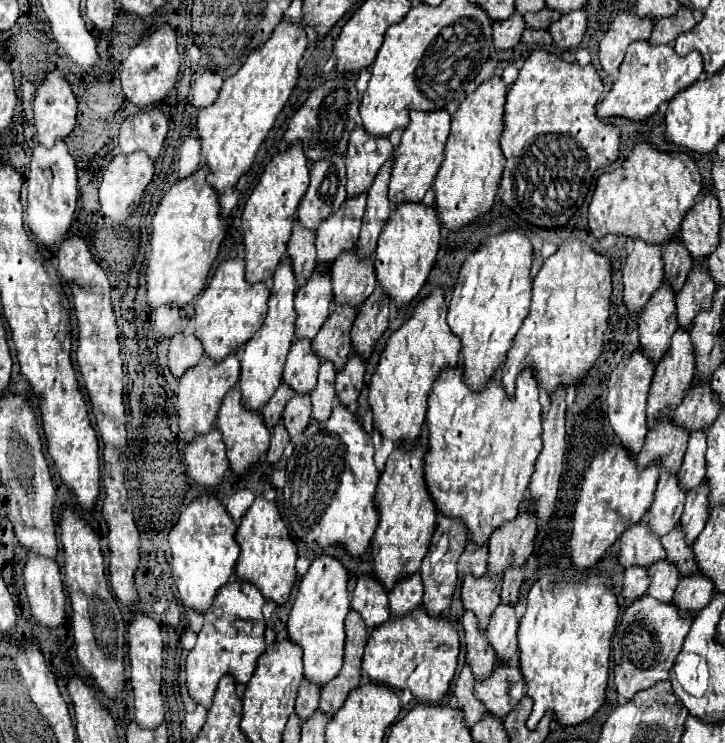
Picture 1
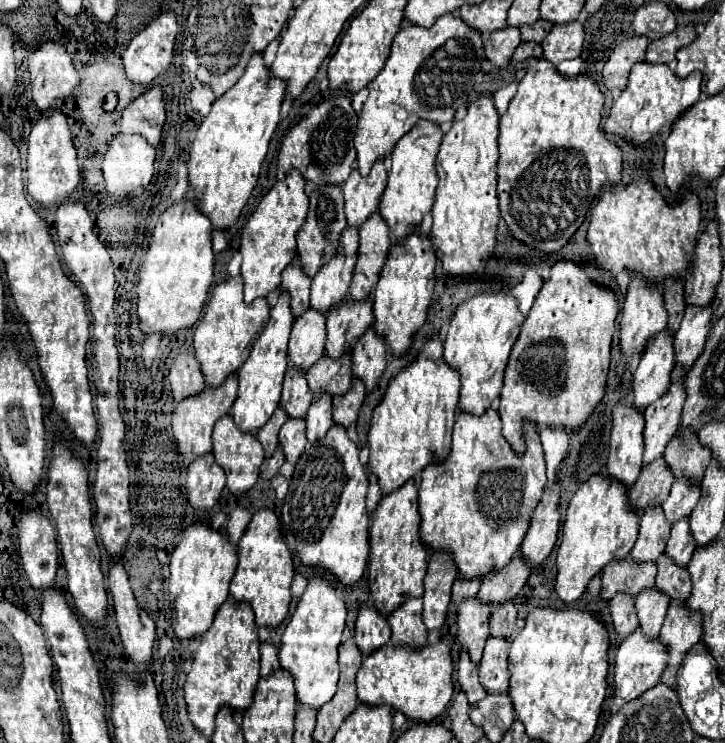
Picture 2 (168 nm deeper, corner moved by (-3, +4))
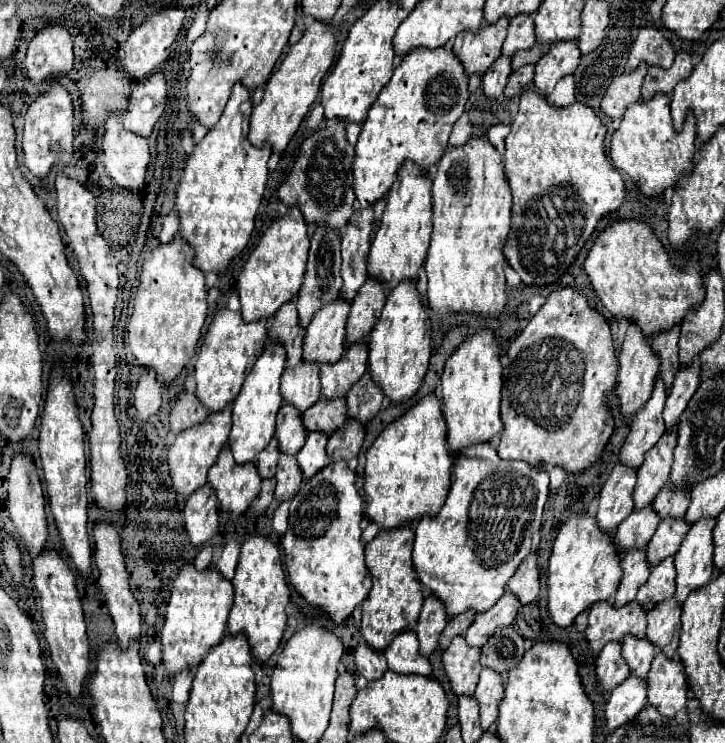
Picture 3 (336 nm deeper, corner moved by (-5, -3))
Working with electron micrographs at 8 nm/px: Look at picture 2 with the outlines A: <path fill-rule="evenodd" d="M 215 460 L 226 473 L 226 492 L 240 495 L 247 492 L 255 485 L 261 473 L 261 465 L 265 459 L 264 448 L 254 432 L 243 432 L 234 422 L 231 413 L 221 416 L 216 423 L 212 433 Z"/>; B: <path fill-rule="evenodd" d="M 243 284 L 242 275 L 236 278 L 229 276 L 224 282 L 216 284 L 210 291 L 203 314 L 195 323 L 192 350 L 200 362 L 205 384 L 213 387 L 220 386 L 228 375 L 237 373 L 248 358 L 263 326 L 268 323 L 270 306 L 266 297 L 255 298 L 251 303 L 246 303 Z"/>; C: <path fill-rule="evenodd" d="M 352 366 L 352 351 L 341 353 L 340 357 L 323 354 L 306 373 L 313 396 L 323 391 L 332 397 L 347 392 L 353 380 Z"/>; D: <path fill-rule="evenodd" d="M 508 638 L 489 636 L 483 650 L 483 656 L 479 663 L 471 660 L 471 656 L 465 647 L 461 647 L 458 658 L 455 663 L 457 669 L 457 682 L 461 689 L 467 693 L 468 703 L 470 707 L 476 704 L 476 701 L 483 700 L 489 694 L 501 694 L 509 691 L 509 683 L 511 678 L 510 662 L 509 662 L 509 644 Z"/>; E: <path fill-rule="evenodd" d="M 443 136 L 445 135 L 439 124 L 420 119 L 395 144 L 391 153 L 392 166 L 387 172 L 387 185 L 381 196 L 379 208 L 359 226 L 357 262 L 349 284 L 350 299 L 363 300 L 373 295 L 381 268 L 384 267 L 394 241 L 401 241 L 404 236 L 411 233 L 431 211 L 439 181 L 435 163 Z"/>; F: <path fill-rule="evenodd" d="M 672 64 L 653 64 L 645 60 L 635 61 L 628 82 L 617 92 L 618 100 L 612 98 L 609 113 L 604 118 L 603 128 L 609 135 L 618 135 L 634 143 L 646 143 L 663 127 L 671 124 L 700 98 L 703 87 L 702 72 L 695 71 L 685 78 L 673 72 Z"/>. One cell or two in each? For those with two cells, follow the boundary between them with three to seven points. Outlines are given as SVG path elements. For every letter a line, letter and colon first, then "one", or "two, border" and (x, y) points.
A: one
B: one
C: one
D: two, border (479, 663), (479, 682), (488, 694)
E: two, border (377, 210), (389, 227), (389, 232), (394, 240)
F: one

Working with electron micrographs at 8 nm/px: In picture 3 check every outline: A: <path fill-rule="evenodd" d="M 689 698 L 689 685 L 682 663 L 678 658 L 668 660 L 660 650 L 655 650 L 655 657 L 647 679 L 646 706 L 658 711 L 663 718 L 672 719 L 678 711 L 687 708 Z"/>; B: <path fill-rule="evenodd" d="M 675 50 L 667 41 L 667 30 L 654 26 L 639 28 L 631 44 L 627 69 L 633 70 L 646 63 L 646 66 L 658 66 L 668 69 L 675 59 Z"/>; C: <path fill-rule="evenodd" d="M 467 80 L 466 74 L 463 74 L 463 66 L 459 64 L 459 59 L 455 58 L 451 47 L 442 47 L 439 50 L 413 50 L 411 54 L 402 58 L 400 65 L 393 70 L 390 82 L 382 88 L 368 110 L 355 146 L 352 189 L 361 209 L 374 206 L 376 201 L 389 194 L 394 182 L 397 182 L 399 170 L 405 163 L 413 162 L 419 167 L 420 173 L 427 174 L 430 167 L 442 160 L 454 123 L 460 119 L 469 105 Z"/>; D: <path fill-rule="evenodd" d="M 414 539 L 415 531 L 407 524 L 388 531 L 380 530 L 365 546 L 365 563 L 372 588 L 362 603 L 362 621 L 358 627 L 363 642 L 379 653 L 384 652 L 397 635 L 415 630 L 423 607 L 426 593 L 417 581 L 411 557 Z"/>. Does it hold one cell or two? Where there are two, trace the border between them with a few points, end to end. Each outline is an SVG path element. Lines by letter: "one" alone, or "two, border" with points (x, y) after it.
A: one
B: one
C: one
D: one

